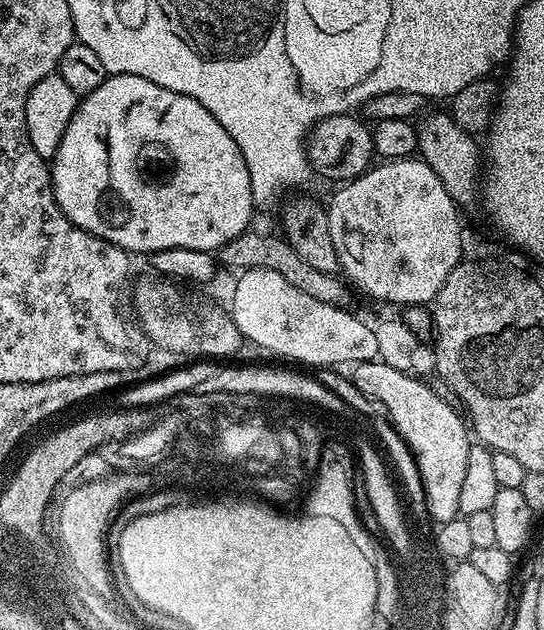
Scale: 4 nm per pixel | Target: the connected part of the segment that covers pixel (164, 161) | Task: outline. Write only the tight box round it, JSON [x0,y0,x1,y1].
[49,73,256,255]

